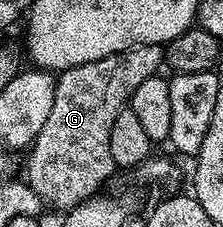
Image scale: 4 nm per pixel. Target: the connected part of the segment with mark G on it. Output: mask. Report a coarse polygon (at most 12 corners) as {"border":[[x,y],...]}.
{"border":[[159,46],[57,74],[25,180],[69,211],[116,173],[108,135]]}

